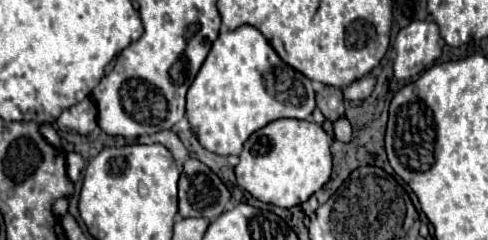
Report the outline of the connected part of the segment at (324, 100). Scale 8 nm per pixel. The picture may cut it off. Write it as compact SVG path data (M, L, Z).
M329 88L329 90L323 90L323 92L317 92L317 108L331 122L337 122L339 118L343 118L345 116L345 108L343 108L341 90L339 88Z

